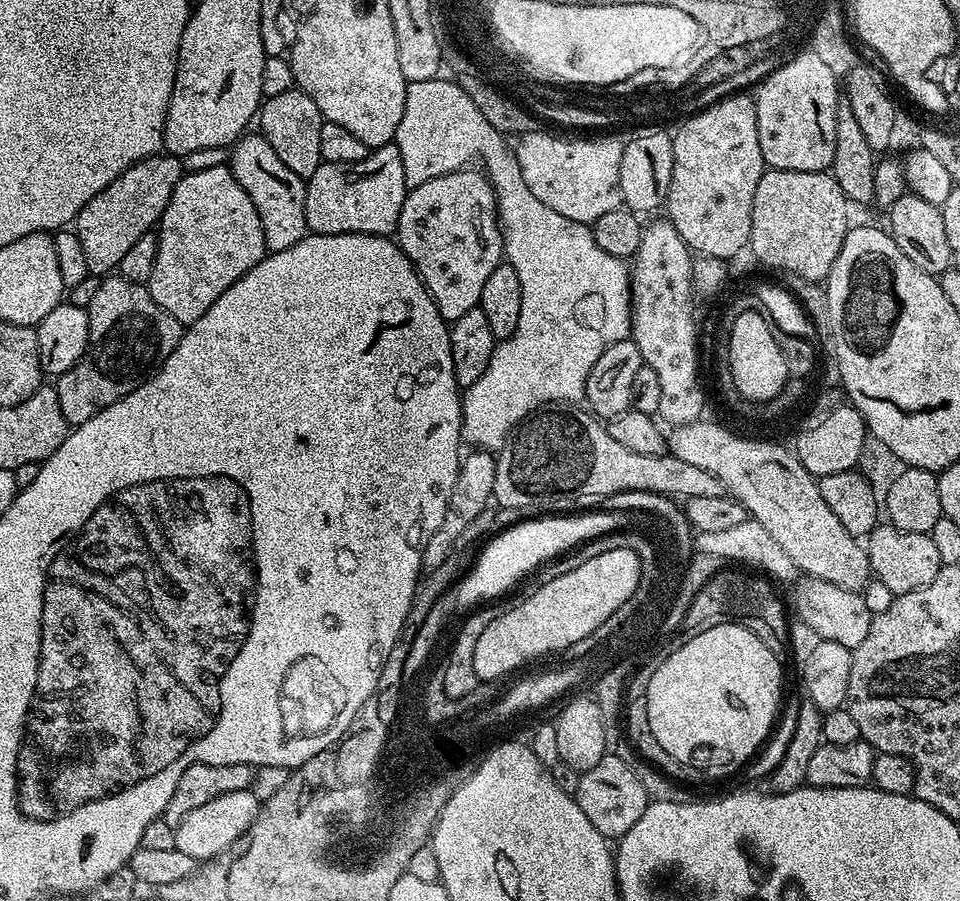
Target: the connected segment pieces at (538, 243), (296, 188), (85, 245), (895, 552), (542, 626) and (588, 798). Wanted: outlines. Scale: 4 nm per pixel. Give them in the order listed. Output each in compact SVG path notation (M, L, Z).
M437 78L408 85L406 106L402 110L402 122L398 122L394 143L396 149L400 151L402 174L406 178L406 186L409 190L422 186L422 182L430 182L430 178L442 175L446 170L444 160L456 160L459 156L464 159L464 162L472 162L472 159L484 160L485 166L483 165L483 167L486 169L486 175L492 181L492 187L496 190L498 219L504 234L504 254L507 263L511 264L517 272L518 282L522 282L522 310L518 313L518 330L514 330L514 334L510 334L510 338L497 343L496 349L492 351L490 366L486 366L486 374L482 374L482 378L478 378L478 382L474 382L470 387L463 389L460 406L460 427L465 445L472 444L468 446L476 450L499 450L504 447L504 441L511 436L512 429L525 416L529 416L536 409L551 405L553 402L580 402L584 400L584 387L590 378L590 370L594 370L594 362L598 362L598 358L602 358L602 354L610 346L614 346L614 342L629 339L632 331L632 278L629 265L625 261L614 258L614 254L606 254L598 246L598 242L594 242L594 234L589 225L579 224L570 218L565 218L563 214L558 214L558 210L550 210L550 206L538 202L538 198L534 198L534 194L530 194L530 186L526 186L526 178L522 178L518 158L510 144L507 144L506 141L508 140L505 134L499 132L486 120L482 111L471 101L469 94L466 94L459 82L455 79L452 79L453 81L446 79Z
M245 134L231 145L232 161L230 167L238 186L250 194L250 202L254 202L254 210L258 210L258 218L264 227L264 246L268 252L286 250L294 246L308 232L308 223L304 213L306 194L304 193L305 177L294 174L290 166L282 163L282 158L274 154L274 146L266 142L259 134Z
M157 154L128 167L123 174L100 191L79 211L74 231L79 238L89 275L104 276L119 267L123 255L138 238L151 231L169 204L174 186L184 175L181 159Z
M887 522L877 523L876 529L866 538L868 566L873 577L880 579L880 584L893 597L910 594L910 590L922 590L938 578L941 563L938 549L934 547L931 534L910 534L910 530L898 530Z
M612 549L606 554L595 555L590 562L582 562L582 566L562 574L562 578L554 578L554 582L546 582L546 586L534 590L534 594L523 597L519 601L521 604L506 609L501 616L493 615L475 643L474 674L478 680L496 680L499 676L538 659L539 656L548 656L551 652L560 652L563 648L574 647L575 644L576 647L583 645L586 636L598 630L634 594L639 584L640 566L640 558L634 550Z
M605 754L598 766L580 773L578 790L574 794L576 805L590 818L590 826L598 830L605 838L619 838L646 814L650 803L649 796L633 770L622 760L611 754Z

